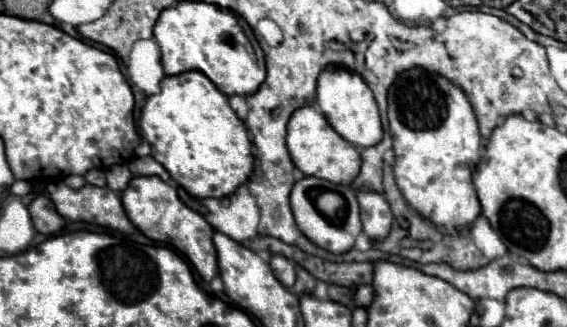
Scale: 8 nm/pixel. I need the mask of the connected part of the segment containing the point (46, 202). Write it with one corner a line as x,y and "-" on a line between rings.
37,195
29,203
29,213
33,219
33,225
43,235
55,235
63,227
63,219
57,215
55,209
51,209
53,203
45,195

